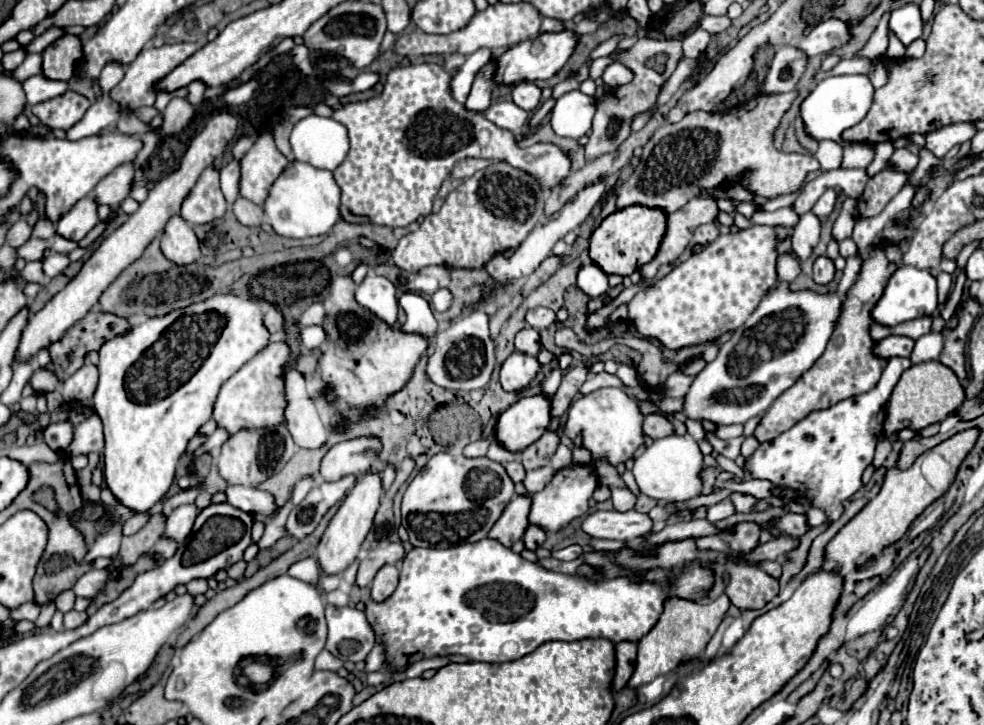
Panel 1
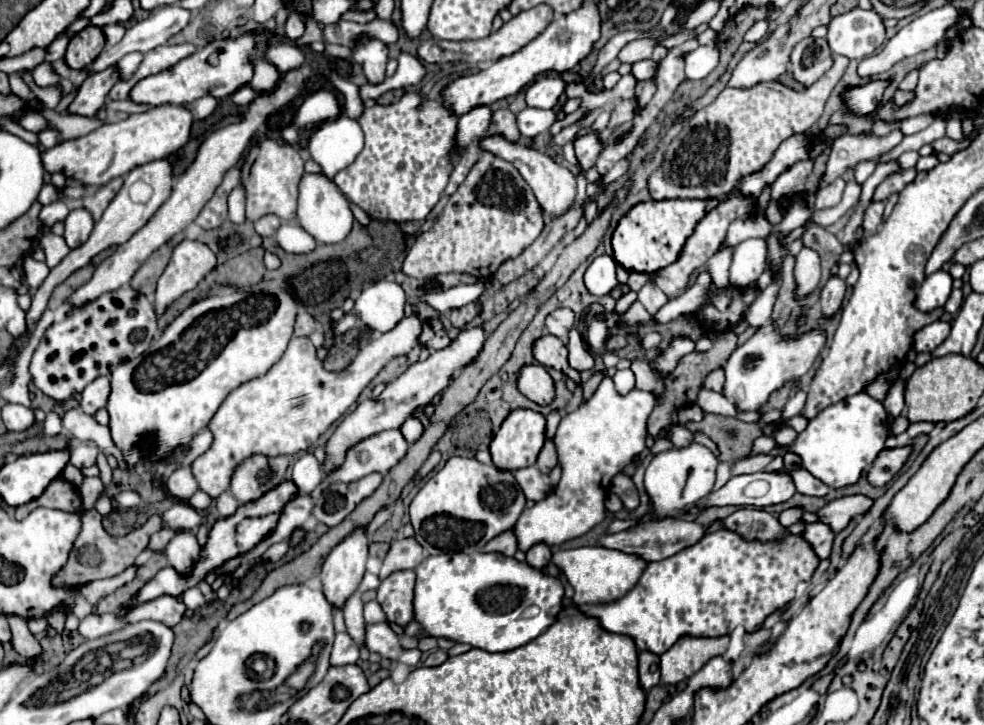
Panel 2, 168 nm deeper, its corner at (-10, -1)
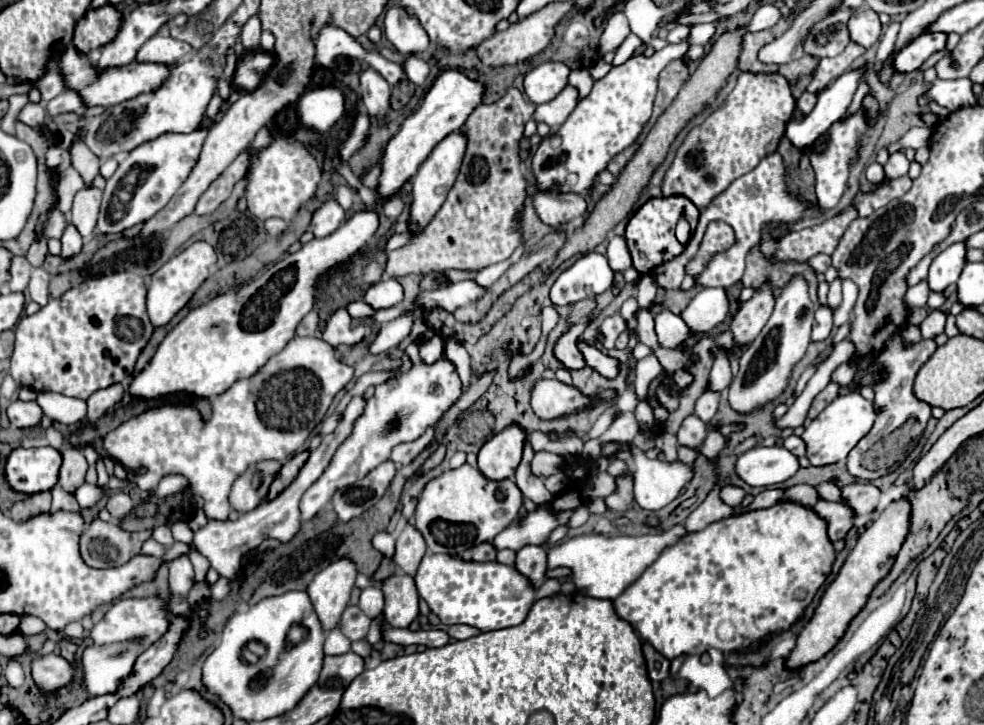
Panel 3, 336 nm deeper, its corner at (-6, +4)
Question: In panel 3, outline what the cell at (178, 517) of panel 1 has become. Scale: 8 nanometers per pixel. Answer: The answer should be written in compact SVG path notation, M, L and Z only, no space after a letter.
M180 555L170 561L170 591L188 595L194 583L194 569L186 555Z

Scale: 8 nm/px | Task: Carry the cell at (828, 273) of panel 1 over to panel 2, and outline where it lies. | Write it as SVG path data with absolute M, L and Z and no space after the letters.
M832 276L826 286L822 288L822 296L820 296L820 306L822 306L822 318L832 318L840 306L842 306L842 300L844 300L844 294L846 294L846 286L844 286L844 280L840 280L838 276Z

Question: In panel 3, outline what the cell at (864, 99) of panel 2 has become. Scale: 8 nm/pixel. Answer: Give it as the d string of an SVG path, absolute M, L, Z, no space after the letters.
M924 33L910 41L904 49L894 55L892 67L896 73L912 73L916 71L932 53L942 51L946 47L944 33Z

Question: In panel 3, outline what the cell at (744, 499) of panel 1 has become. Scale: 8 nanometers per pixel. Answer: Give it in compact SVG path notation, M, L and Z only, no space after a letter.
M754 447L738 457L736 475L750 487L774 487L800 469L798 459L784 447Z

